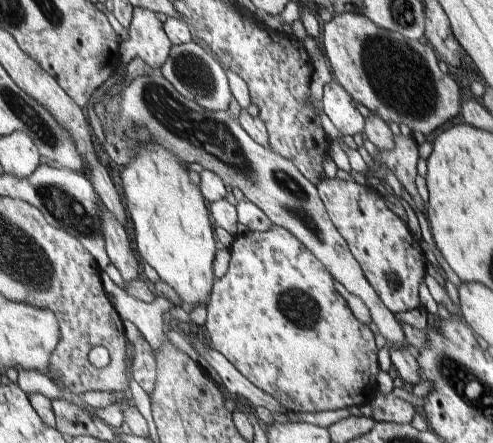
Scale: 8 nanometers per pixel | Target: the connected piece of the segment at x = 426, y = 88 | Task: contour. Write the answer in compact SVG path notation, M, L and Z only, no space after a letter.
M358 11L334 15L325 23L322 44L334 80L388 124L406 124L412 132L426 135L461 113L458 84L442 73L435 50L424 40L408 40L379 27Z

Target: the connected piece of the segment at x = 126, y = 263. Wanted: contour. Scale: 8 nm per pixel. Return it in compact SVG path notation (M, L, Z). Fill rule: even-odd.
M102 203L102 226L100 234L106 239L107 253L111 263L120 271L126 284L138 278L138 262L130 249L125 225L115 219Z

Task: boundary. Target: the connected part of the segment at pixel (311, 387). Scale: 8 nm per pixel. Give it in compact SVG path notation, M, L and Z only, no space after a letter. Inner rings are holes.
M274 224L264 232L242 230L234 236L228 251L231 254L228 270L222 278L216 279L215 288L212 289L206 306L205 327L211 347L221 352L254 386L273 396L282 406L289 408L292 412L326 412L326 410L370 404L379 392L376 380L378 380L378 372L381 371L378 365L378 348L374 341L374 334L367 325L360 323L354 317L346 300L334 287L335 278L322 262L291 231Z

